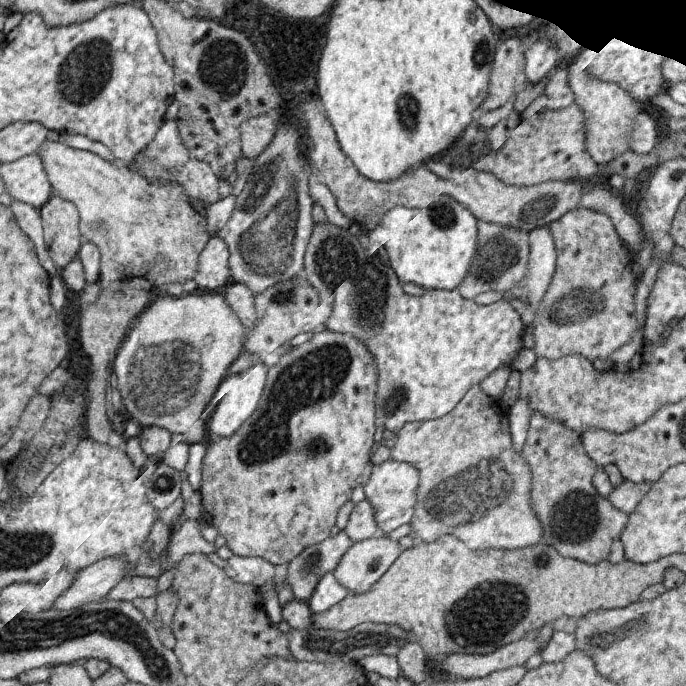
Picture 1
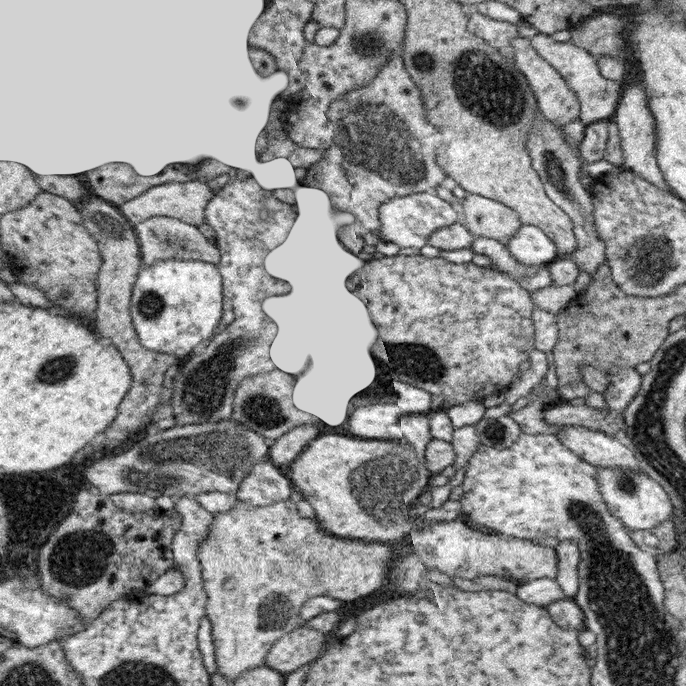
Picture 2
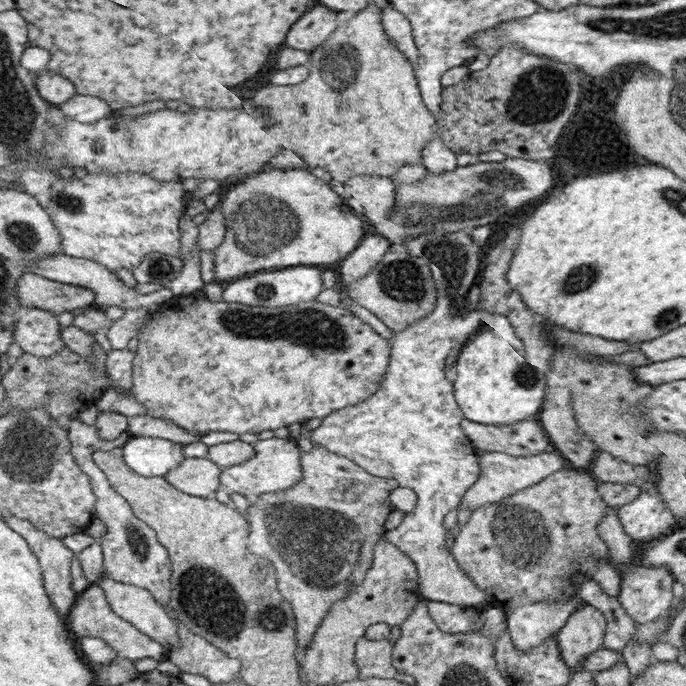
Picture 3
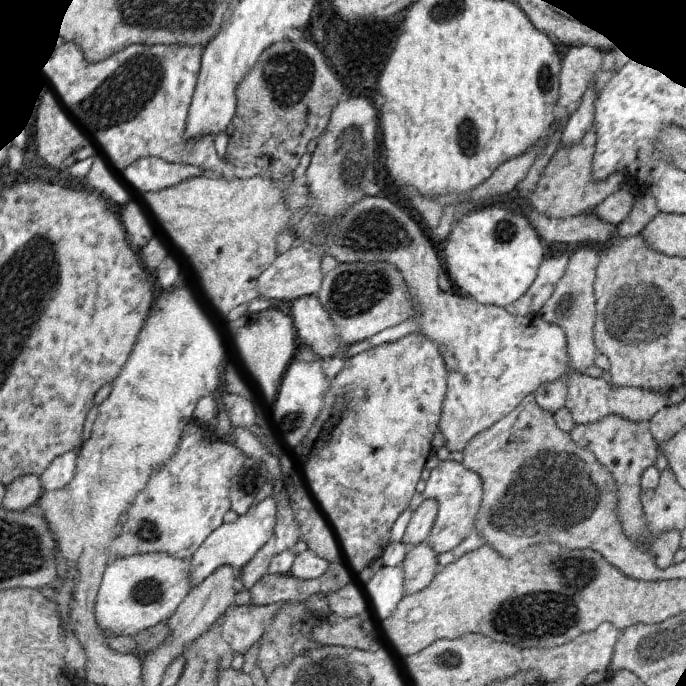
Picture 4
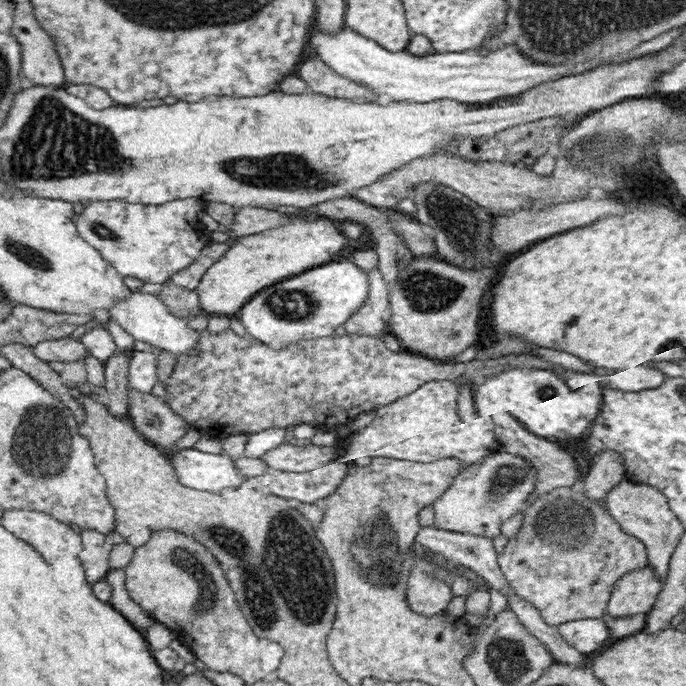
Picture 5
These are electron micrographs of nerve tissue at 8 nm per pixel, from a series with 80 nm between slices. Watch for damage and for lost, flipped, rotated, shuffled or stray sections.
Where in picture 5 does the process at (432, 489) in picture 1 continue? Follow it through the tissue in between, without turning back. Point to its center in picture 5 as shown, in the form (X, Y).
(371, 523)

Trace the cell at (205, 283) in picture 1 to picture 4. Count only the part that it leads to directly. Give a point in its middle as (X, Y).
(495, 357)

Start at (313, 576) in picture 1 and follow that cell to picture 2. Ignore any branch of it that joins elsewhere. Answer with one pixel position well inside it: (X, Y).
(501, 261)

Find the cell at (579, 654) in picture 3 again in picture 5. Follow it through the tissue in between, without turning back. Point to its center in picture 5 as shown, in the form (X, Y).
(634, 595)

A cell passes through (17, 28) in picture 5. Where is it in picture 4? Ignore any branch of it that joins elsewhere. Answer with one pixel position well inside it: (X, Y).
(20, 494)

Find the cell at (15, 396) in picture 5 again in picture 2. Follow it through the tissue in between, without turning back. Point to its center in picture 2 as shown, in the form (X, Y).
(650, 242)

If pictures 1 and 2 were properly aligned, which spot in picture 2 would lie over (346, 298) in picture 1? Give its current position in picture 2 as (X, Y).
(265, 366)

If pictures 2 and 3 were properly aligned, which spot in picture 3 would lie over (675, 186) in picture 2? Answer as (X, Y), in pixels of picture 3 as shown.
(8, 533)

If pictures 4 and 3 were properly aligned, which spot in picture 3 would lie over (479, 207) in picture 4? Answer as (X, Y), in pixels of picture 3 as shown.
(516, 330)

